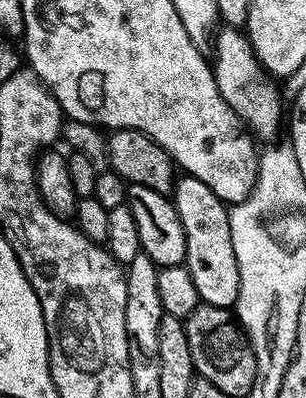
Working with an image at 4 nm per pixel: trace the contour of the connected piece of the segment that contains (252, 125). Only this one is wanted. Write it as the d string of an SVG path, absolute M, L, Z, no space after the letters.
M225 25L212 36L212 47L213 76L215 85L219 85L219 93L223 93L223 101L227 101L227 105L231 105L233 112L241 118L242 123L258 140L276 140L278 138L277 130L280 127L282 130L283 127L282 88L274 82L269 72L261 68L261 63L255 57L253 47L249 43L248 35L244 30Z

